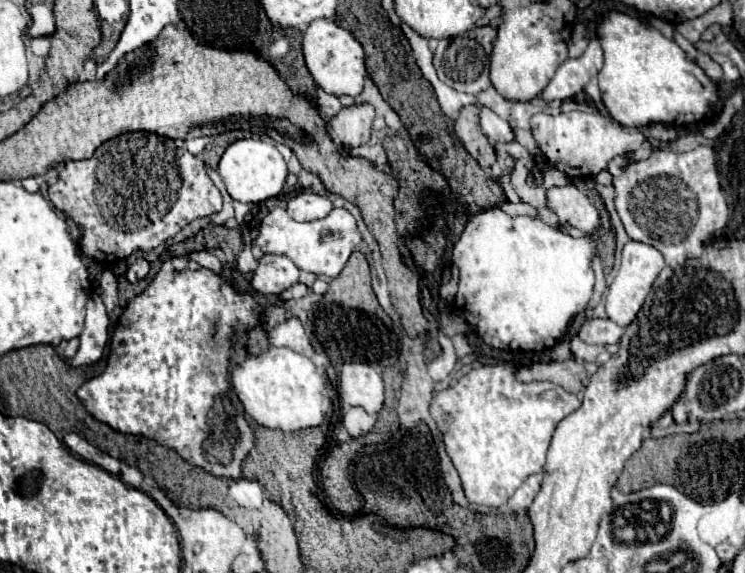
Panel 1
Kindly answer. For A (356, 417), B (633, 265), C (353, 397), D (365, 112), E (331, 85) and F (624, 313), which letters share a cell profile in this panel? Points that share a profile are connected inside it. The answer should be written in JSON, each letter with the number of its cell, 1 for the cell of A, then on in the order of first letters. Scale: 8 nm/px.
{"A":1,"B":2,"C":3,"D":4,"E":5,"F":2}

